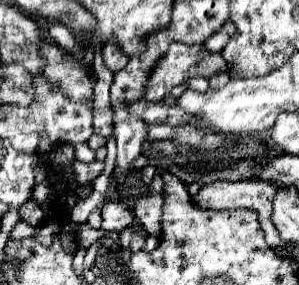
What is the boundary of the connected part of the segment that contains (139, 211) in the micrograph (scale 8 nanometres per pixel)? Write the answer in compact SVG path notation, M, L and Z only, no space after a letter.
M157 192L141 194L133 206L135 218L145 226L151 236L159 236L161 232L161 214L163 214L163 198Z

